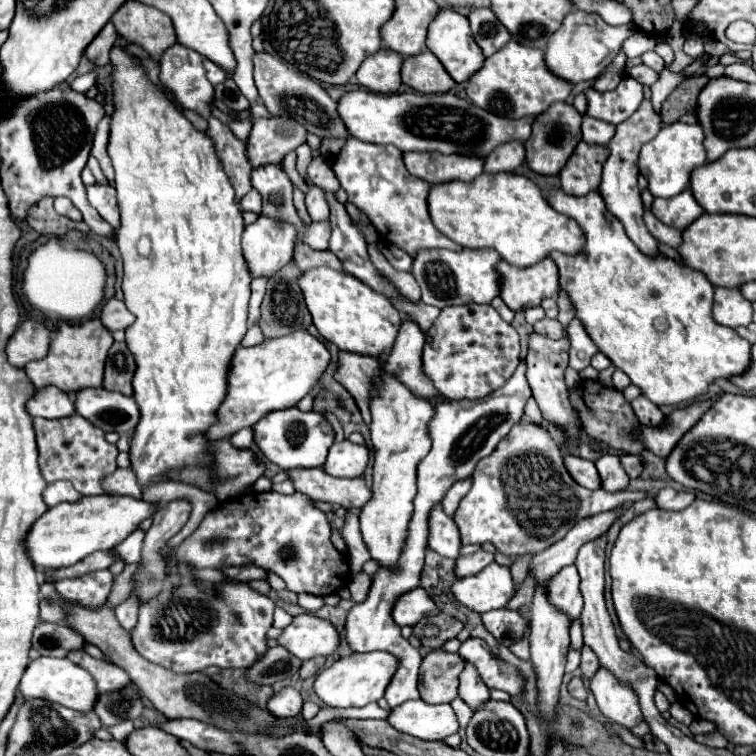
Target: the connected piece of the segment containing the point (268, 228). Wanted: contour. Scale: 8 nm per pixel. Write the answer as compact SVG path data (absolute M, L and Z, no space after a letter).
M264 214L244 228L242 248L252 276L272 276L294 256L296 228L286 220Z

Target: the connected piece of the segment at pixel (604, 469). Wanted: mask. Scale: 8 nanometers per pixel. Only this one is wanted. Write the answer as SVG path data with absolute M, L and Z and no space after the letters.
M604 454L602 458L596 460L596 468L600 472L602 488L604 490L618 492L618 490L626 488L626 484L628 484L630 478L628 478L628 474L622 468L620 456L616 456L616 454Z

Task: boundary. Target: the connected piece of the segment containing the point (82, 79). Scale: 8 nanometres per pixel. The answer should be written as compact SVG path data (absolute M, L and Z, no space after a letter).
M92 70L92 72L84 74L84 76L78 76L78 78L72 82L72 88L78 90L78 92L88 92L88 90L96 84L96 80L98 80L98 72Z

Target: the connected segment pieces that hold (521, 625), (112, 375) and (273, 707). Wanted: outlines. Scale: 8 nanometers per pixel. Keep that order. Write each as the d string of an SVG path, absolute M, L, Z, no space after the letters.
M490 610L482 614L484 626L490 630L490 634L506 646L512 646L514 642L522 640L530 628L526 622L526 616L522 616L518 610Z
M114 342L104 370L104 388L116 390L126 396L132 394L132 376L134 376L134 358L126 348L126 342Z
M284 688L280 694L274 694L268 702L268 710L272 716L286 720L286 718L298 718L302 710L302 696L294 688Z

